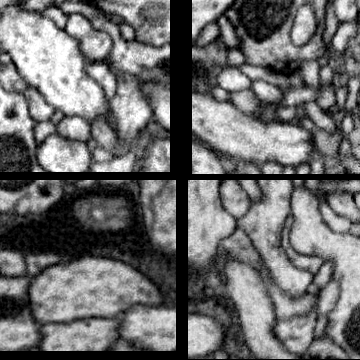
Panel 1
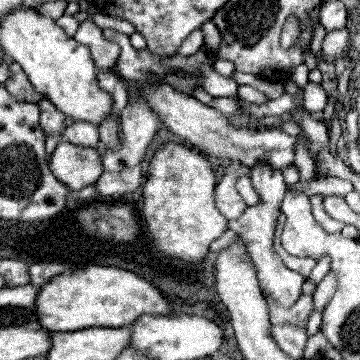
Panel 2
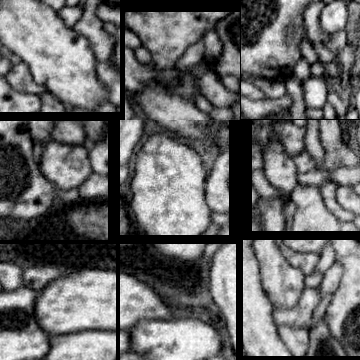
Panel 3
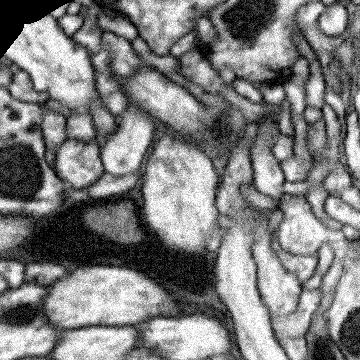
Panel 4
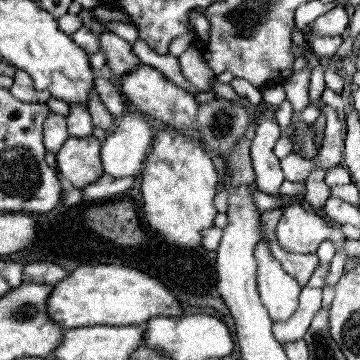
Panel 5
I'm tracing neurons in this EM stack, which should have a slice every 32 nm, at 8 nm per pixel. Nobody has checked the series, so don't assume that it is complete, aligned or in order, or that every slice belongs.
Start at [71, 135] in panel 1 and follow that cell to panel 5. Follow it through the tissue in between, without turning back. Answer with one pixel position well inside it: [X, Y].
[80, 125]

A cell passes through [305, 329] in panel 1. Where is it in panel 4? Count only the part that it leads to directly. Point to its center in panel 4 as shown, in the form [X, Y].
[296, 348]

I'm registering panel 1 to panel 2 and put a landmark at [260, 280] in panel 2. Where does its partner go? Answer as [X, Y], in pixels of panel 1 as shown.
[267, 278]

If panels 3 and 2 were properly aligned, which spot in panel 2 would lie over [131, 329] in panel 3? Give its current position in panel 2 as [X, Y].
[136, 325]

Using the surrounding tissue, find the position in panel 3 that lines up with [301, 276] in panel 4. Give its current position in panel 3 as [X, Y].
[304, 272]

